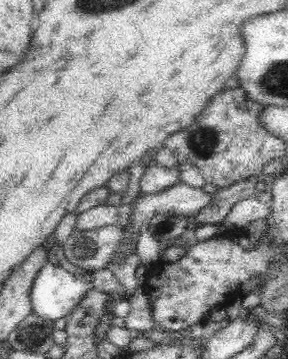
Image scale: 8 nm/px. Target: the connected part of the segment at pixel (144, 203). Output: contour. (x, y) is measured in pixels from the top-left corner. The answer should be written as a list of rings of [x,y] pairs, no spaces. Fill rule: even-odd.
[[[181,181],[173,183],[171,186],[168,186],[167,189],[157,194],[141,193],[141,195],[132,202],[133,209],[131,209],[131,219],[129,219],[129,223],[123,227],[122,239],[118,244],[118,250],[112,257],[113,264],[120,266],[125,258],[128,258],[131,254],[135,254],[141,230],[145,227],[145,224],[149,223],[152,217],[155,217],[157,214],[164,214],[165,212],[171,212],[181,216],[196,215],[199,213],[199,210],[202,210],[205,206],[209,206],[213,201],[213,194],[211,194],[207,188],[194,189]]]

